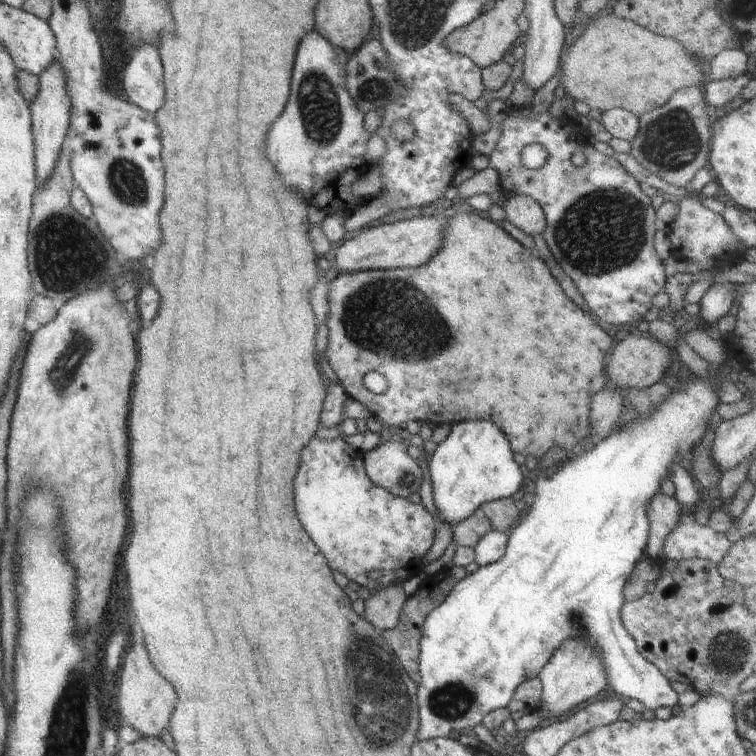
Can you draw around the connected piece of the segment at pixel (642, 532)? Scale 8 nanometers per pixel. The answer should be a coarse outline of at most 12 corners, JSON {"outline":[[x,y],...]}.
{"outline":[[686,382],[536,482],[425,618],[417,740],[508,706],[564,642],[679,694],[624,628],[649,500],[718,398]]}

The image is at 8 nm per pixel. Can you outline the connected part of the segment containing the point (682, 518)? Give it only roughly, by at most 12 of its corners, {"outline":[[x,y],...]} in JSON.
{"outline":[[681,510],[660,561],[701,558],[718,564],[729,536]]}

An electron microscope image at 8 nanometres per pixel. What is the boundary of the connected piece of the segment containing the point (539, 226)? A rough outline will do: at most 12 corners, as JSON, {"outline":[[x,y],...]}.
{"outline":[[528,195],[507,196],[503,207],[516,228],[544,234],[545,214]]}

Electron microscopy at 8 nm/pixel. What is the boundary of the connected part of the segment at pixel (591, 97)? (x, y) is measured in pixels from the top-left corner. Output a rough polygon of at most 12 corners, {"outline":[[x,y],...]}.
{"outline":[[608,14],[564,49],[565,93],[639,117],[706,68]]}

